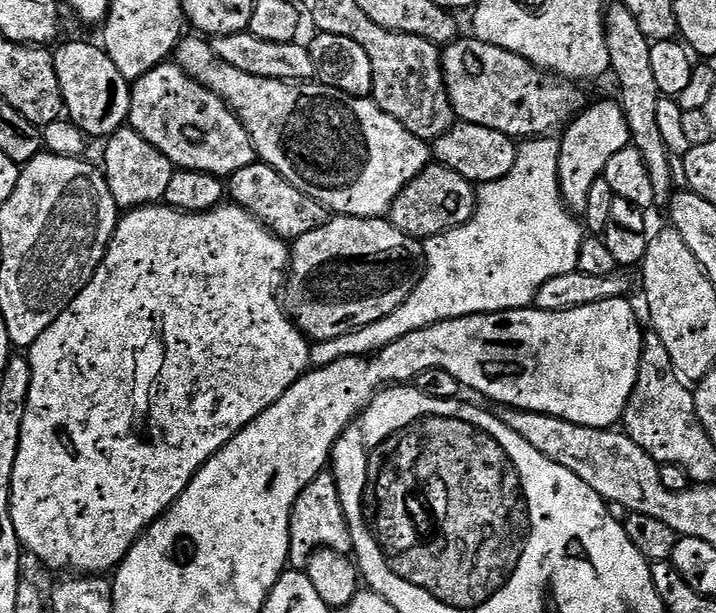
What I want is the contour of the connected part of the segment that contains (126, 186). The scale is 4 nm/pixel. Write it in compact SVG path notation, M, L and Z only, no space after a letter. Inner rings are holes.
M131 126L118 129L107 137L105 144L108 145L104 148L102 171L110 186L110 194L114 194L117 209L147 208L150 204L161 203L174 171L170 158L166 158L162 150L154 150L154 146Z

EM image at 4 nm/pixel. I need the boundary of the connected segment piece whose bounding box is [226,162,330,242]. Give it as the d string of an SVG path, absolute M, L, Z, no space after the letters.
M263 162L242 166L242 170L235 172L227 181L226 192L231 203L247 210L254 219L262 221L265 228L285 242L302 238L302 234L310 234L310 230L318 230L318 226L330 218L329 209L324 208L322 202L310 198L310 194L302 194L298 186L290 186L290 182L286 182L278 170Z

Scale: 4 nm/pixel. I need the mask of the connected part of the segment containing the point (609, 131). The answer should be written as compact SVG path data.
M615 99L604 100L601 104L585 107L563 129L558 158L558 182L565 204L574 214L583 214L586 201L590 199L590 189L598 182L606 170L606 162L618 154L618 150L629 147L632 143L630 126L626 114Z

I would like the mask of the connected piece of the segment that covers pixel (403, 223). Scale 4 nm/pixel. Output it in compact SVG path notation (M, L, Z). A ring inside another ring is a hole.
M432 162L394 198L390 219L392 225L421 242L443 232L454 230L466 222L476 209L476 188L462 174L454 174L446 166Z

